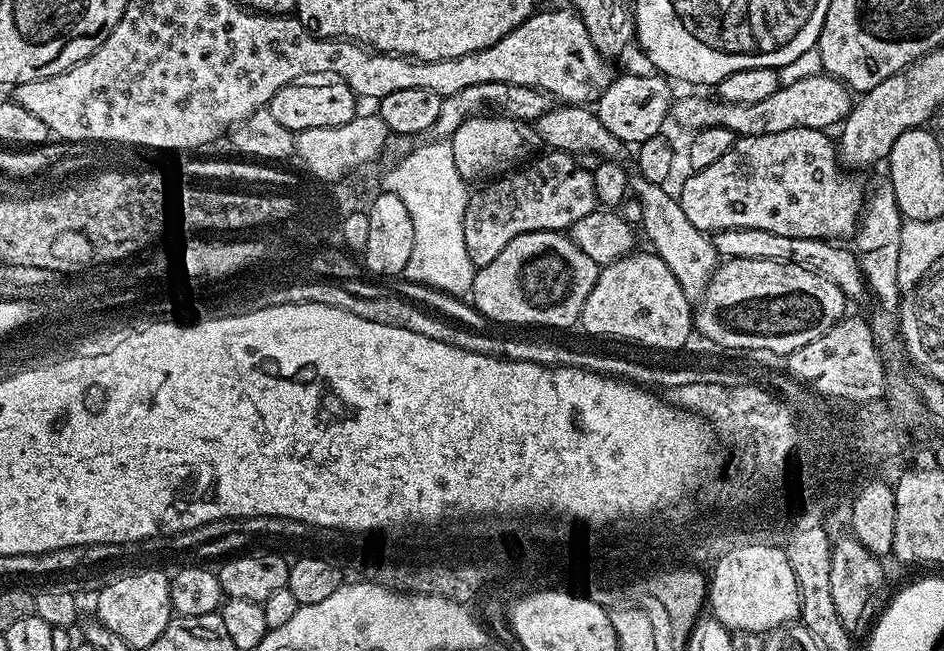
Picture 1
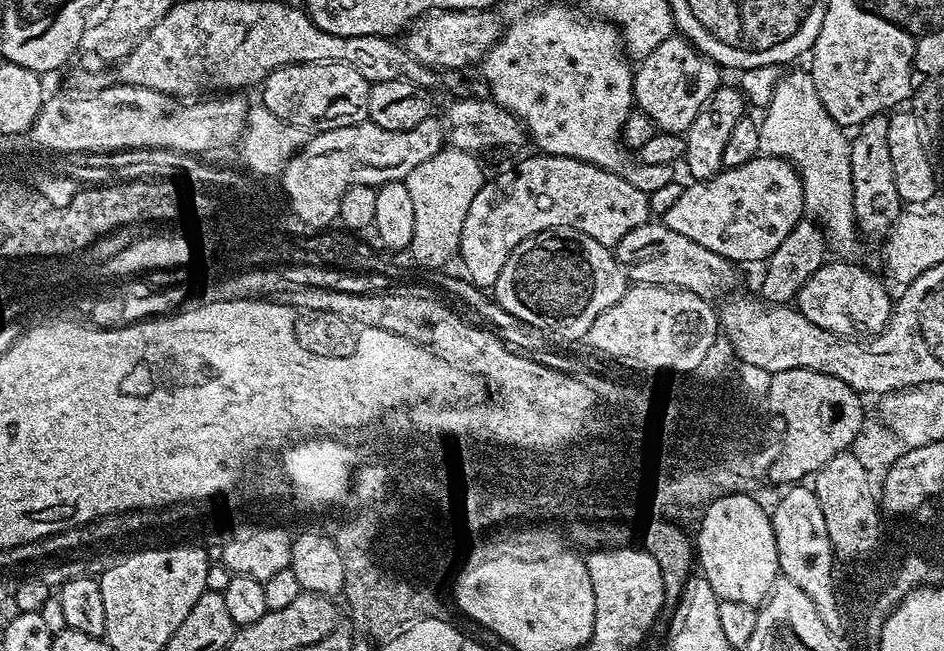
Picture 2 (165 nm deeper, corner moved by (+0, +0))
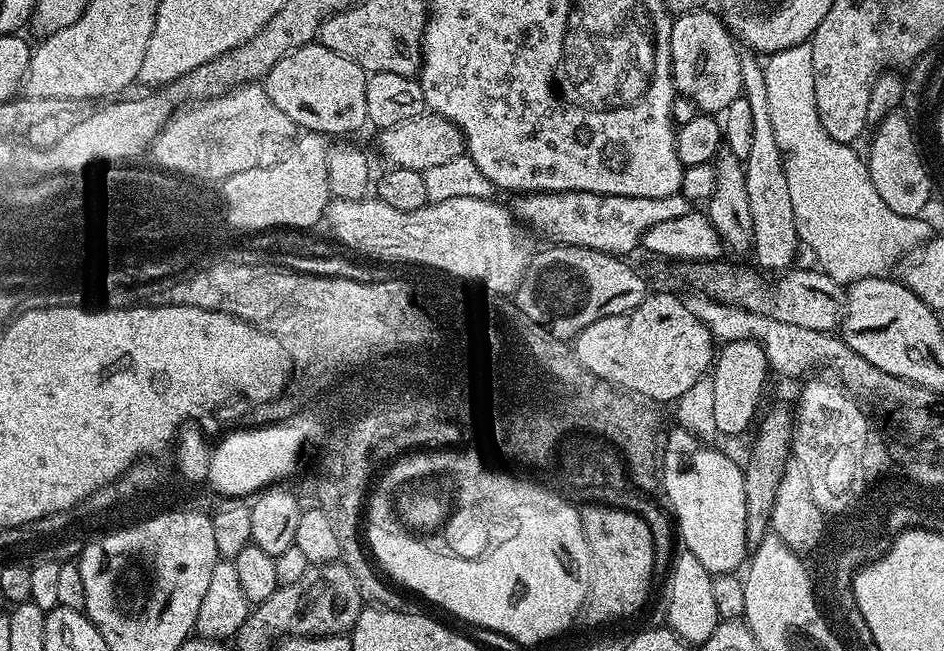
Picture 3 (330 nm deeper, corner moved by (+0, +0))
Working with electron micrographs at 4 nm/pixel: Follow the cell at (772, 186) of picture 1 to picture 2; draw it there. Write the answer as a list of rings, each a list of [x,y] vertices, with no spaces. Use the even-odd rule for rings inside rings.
[[[763,154],[754,157],[750,162],[746,162],[742,166],[734,166],[733,168],[724,168],[716,176],[709,180],[701,180],[699,182],[689,183],[689,188],[685,187],[680,193],[678,202],[674,202],[674,206],[670,206],[670,210],[666,210],[666,214],[662,217],[662,223],[670,230],[675,230],[678,234],[690,238],[690,242],[698,242],[698,246],[706,246],[706,250],[714,250],[714,254],[718,254],[722,258],[739,262],[739,260],[760,260],[767,261],[768,256],[774,250],[778,250],[778,246],[782,246],[782,238],[786,238],[786,234],[790,234],[790,230],[794,230],[794,226],[805,215],[804,211],[804,191],[802,190],[802,182],[800,181],[800,173],[788,160],[783,160],[777,156],[765,156]]]

